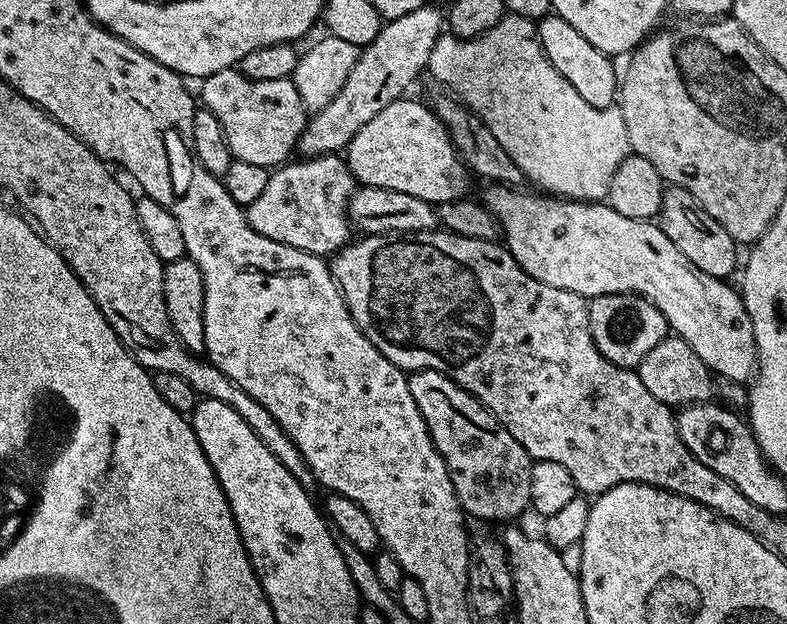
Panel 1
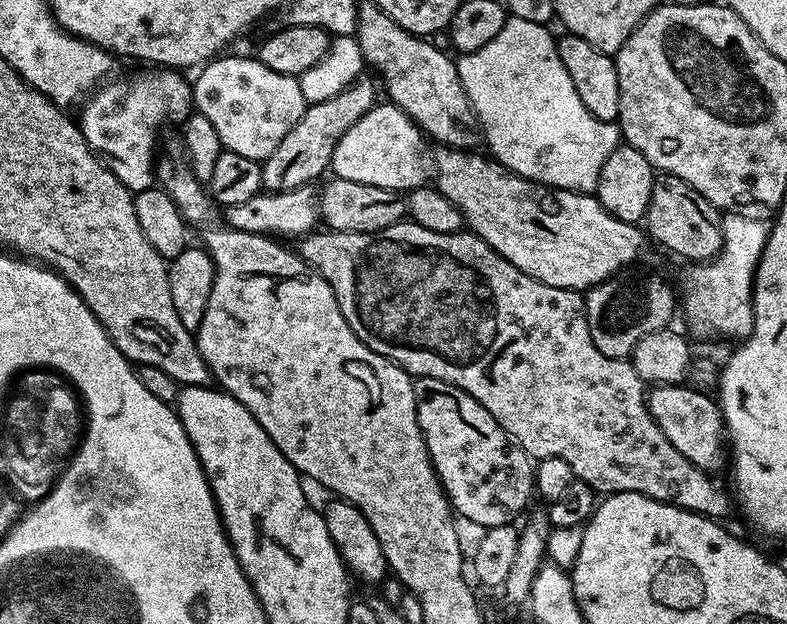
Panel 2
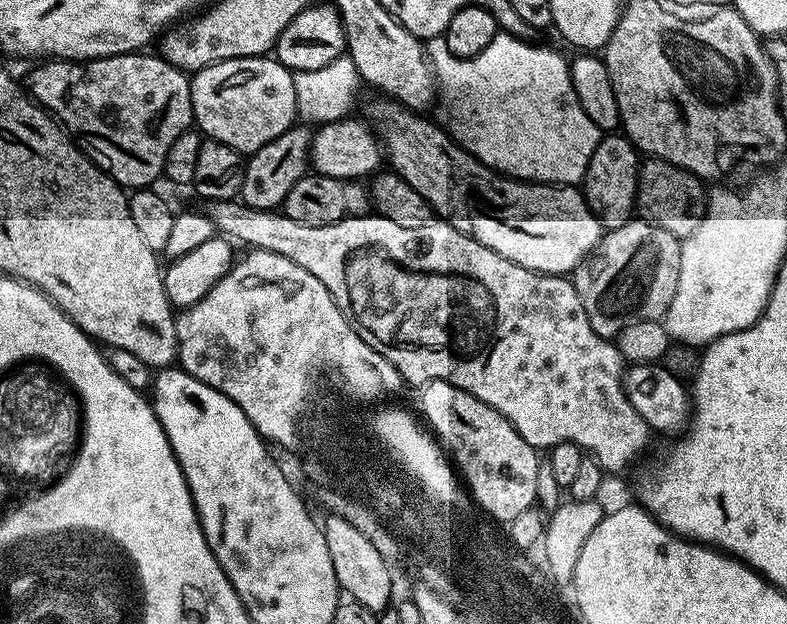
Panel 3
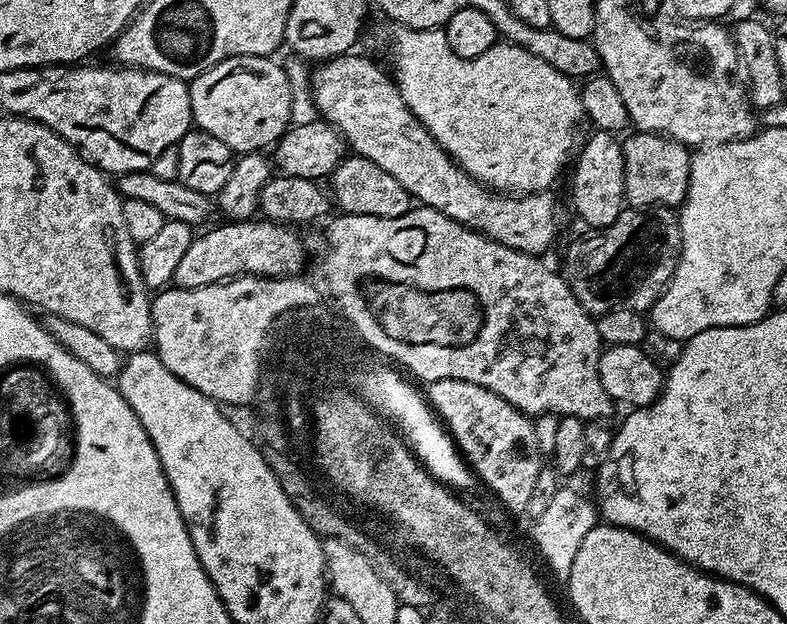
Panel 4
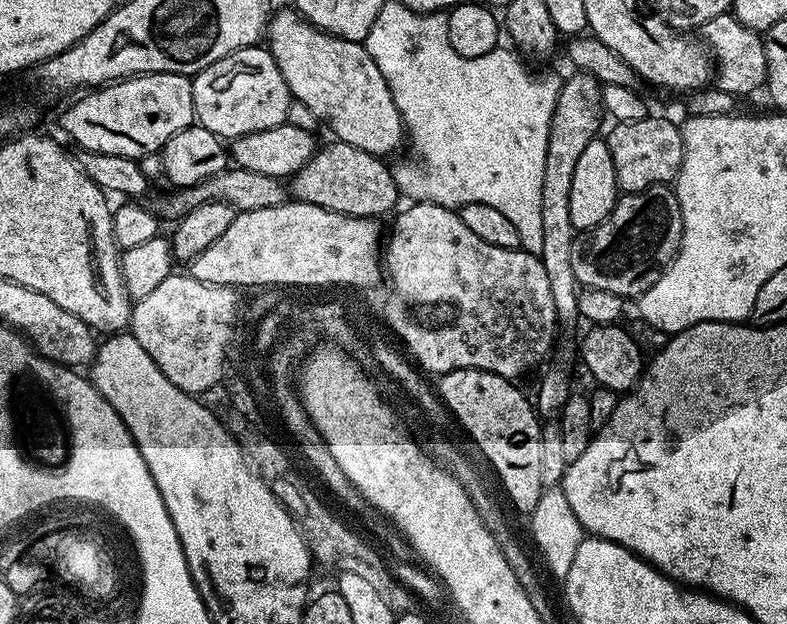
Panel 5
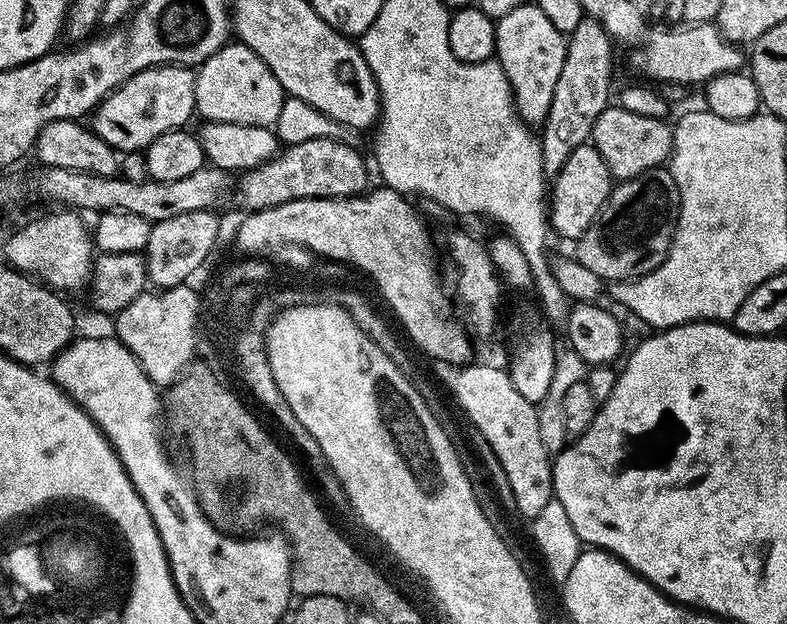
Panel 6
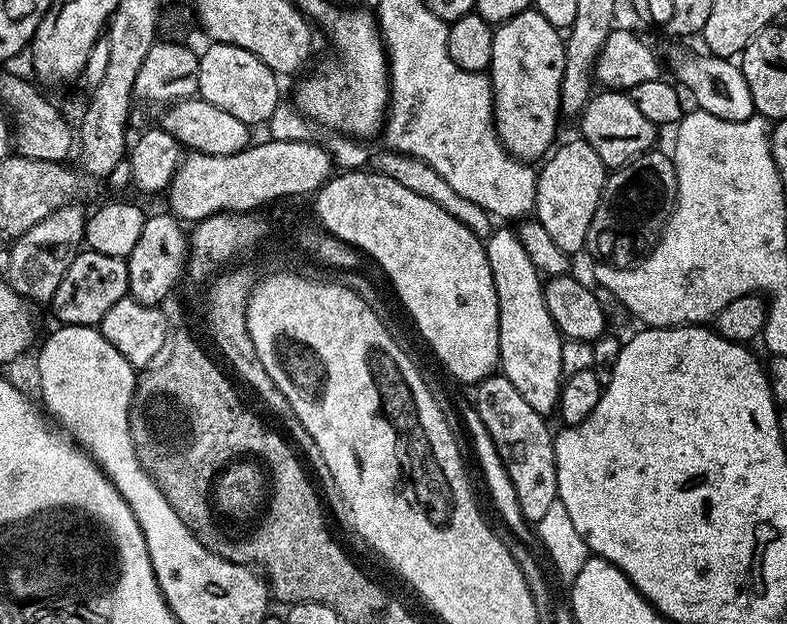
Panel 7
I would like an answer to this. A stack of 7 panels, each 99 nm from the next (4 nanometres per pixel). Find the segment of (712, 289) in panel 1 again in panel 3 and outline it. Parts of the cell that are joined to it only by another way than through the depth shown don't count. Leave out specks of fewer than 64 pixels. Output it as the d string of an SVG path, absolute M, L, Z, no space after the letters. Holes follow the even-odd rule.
M387 98L376 99L380 100L369 106L367 119L374 125L387 163L388 160L392 163L389 164L391 171L410 182L410 186L414 186L414 190L426 198L439 219L454 226L462 234L482 242L482 246L490 246L494 254L502 254L502 258L518 262L518 266L526 266L526 270L545 272L551 276L575 272L576 267L599 246L602 239L601 222L589 210L579 187L538 184L506 176L471 156L447 131L444 133L438 125L423 120L419 111L405 108L403 104Z

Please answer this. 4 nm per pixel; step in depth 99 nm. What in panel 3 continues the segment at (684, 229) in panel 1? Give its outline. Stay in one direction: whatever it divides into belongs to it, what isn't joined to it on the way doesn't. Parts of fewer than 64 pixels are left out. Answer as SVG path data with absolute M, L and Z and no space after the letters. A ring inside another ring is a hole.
M648 158L641 163L636 191L636 212L643 219L649 220L654 226L662 226L662 230L670 230L670 234L683 238L698 230L705 211L706 188L699 176L665 160Z

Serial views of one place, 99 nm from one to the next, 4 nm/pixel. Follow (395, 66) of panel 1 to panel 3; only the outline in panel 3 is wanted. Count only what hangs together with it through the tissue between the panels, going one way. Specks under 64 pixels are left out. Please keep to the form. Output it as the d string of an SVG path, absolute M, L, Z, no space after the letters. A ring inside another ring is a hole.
M304 126L287 128L281 136L274 138L274 142L262 146L247 157L239 194L242 203L258 210L276 210L283 205L286 194L294 190L294 182L301 180L310 168L313 133L307 130Z

